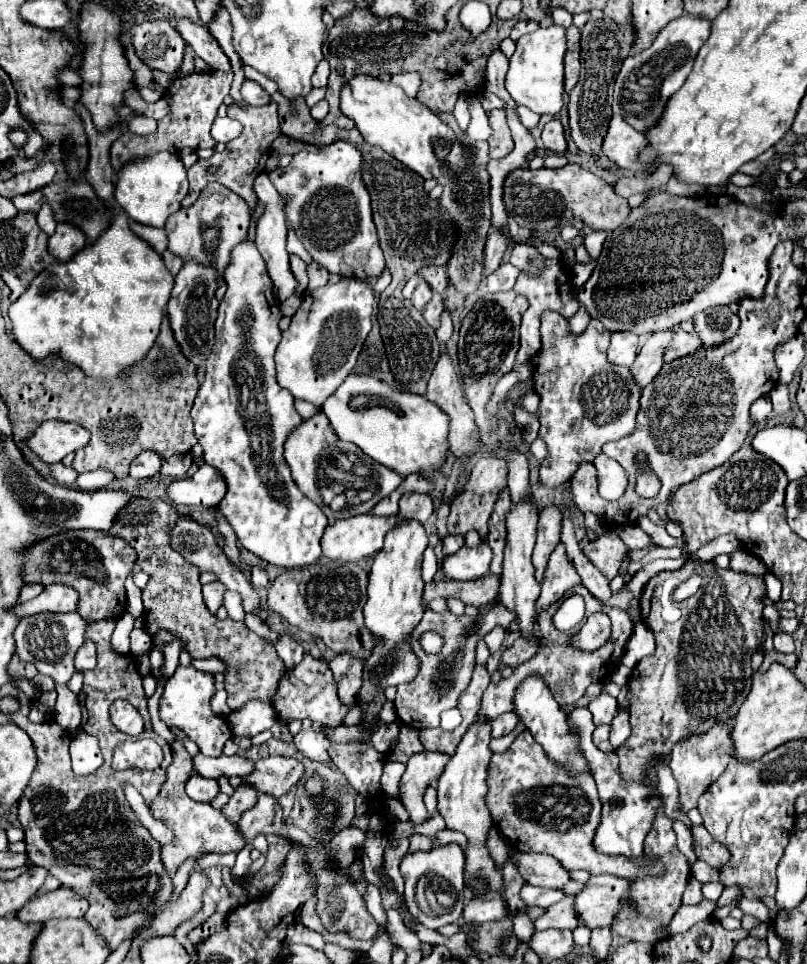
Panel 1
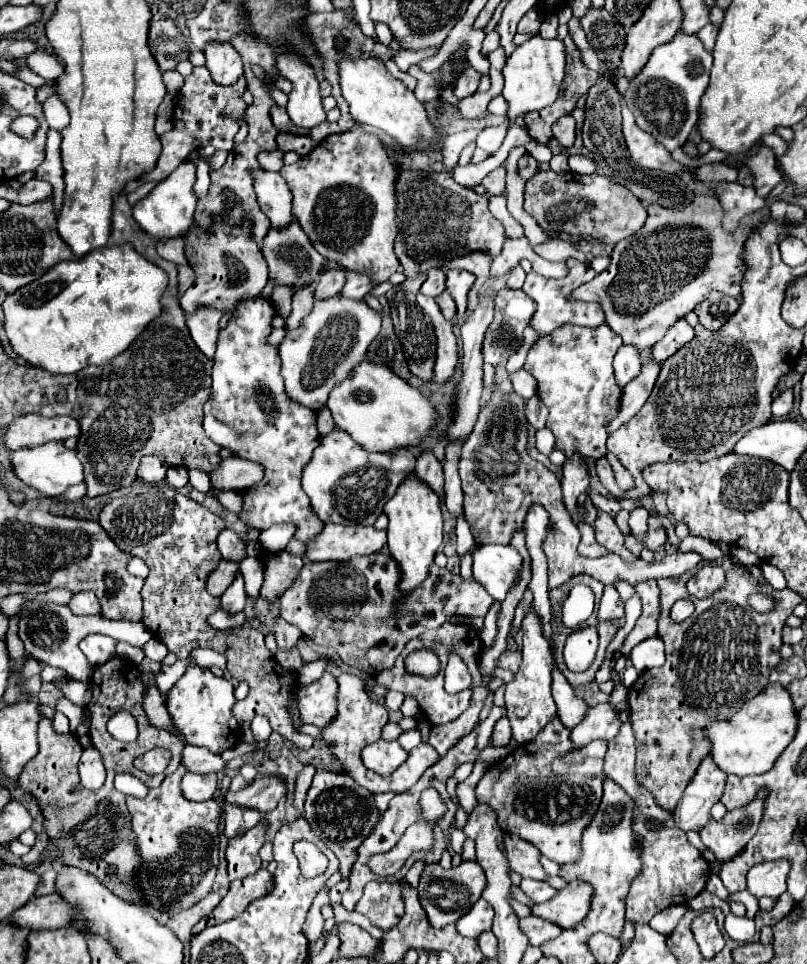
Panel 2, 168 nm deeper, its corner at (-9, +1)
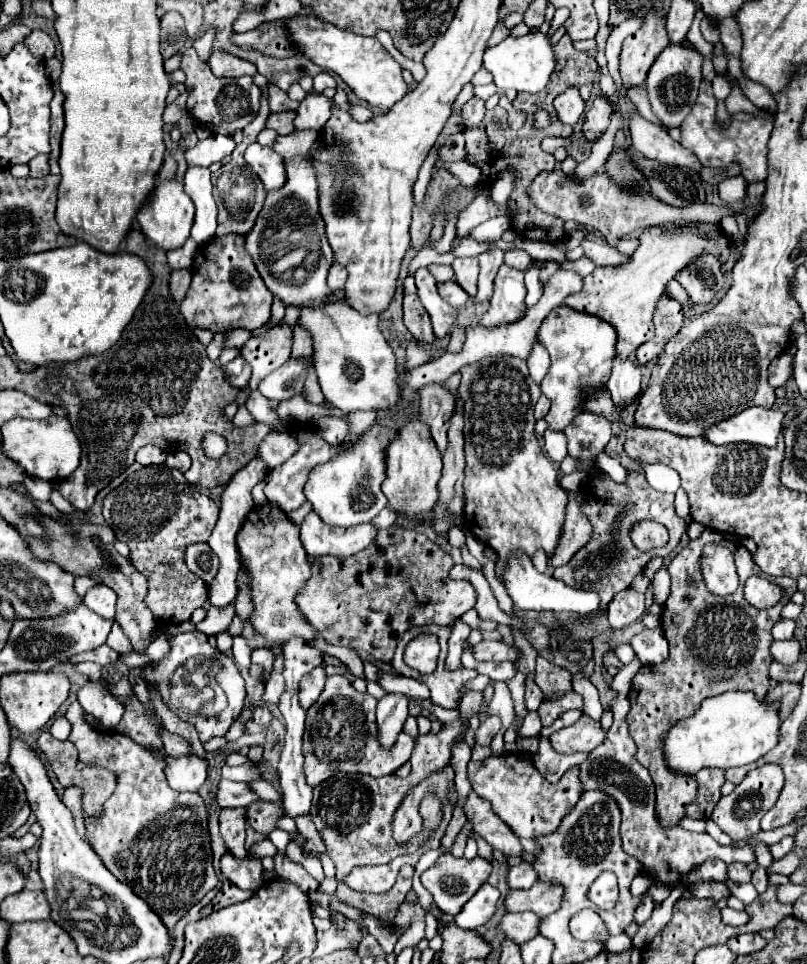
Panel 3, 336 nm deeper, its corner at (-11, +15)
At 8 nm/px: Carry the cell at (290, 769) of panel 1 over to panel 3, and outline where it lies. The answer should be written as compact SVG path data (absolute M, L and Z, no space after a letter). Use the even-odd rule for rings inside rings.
M221 779L217 785L217 805L223 809L231 807L245 807L253 801L259 801L259 797L245 785L245 783L235 783L229 779Z

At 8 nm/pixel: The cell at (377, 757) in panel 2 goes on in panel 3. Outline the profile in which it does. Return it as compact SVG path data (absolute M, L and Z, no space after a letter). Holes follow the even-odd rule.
M387 693L377 705L377 725L379 739L385 749L389 749L397 735L403 731L403 723L409 717L409 699L401 693Z

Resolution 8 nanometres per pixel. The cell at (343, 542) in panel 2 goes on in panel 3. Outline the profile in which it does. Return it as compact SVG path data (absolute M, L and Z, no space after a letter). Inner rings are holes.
M309 513L301 523L301 543L311 559L321 555L351 557L365 549L375 535L377 529L371 523L357 525L353 529L331 527L325 525L317 513Z

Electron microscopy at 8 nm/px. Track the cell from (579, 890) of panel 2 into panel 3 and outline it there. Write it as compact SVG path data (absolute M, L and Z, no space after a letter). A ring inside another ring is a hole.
M537 881L527 891L509 891L505 897L505 911L507 913L523 913L531 911L539 917L547 917L559 909L563 897L563 887L557 883L543 883Z

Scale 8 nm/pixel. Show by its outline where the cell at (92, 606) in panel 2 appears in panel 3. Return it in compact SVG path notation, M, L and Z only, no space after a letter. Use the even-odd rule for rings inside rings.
M97 585L93 587L85 597L83 597L83 603L99 613L101 617L105 619L113 619L115 617L115 605L117 605L117 595L113 589L105 587L105 585Z

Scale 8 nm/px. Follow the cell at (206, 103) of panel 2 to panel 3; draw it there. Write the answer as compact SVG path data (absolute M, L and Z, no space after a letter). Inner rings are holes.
M187 47L183 51L183 59L181 59L179 69L187 75L185 85L193 89L193 93L187 99L187 109L189 109L191 117L199 125L207 127L211 133L231 137L237 129L243 129L245 125L249 125L255 119L255 113L259 111L261 89L253 83L251 77L239 77L239 79L219 79L219 77L215 77L211 73L209 65L199 59L199 55L195 53L193 47Z

